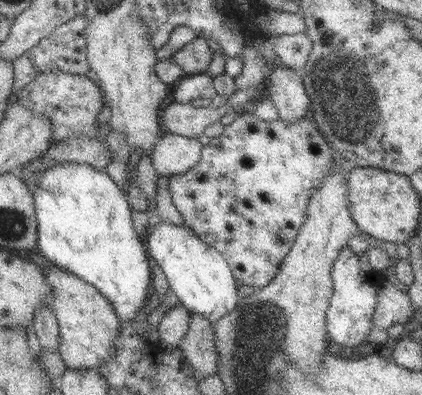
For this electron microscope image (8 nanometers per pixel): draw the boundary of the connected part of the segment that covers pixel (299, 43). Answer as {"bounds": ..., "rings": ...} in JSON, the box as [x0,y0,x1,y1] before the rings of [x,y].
{"bounds":[272,33,312,71],"rings":[[[305,33],[284,34],[272,40],[272,46],[280,63],[301,71],[312,50],[312,40]]]}

